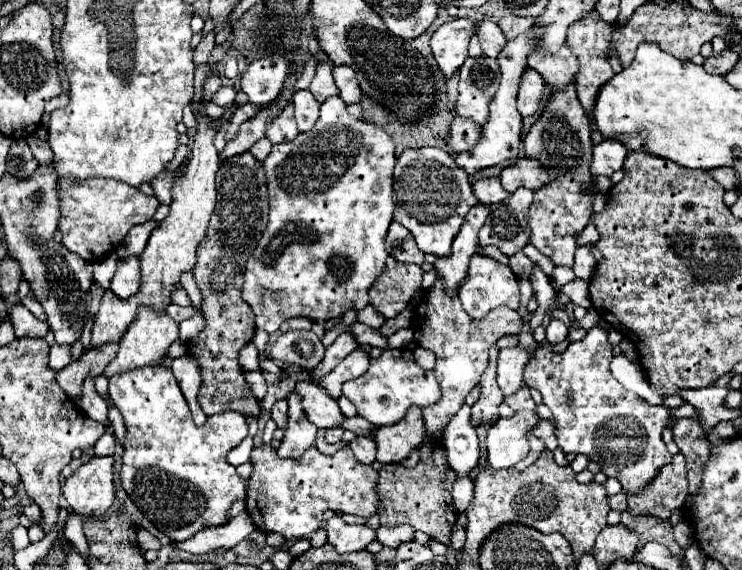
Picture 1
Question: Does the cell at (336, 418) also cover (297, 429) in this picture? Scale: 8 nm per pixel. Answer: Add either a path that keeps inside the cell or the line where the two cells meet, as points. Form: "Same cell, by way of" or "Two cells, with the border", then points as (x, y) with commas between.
Two cells, with the border (293, 391), (296, 394), (299, 394), (299, 397), (301, 398), (303, 413), (306, 413), (308, 420), (310, 420), (312, 424), (315, 424), (319, 429)

